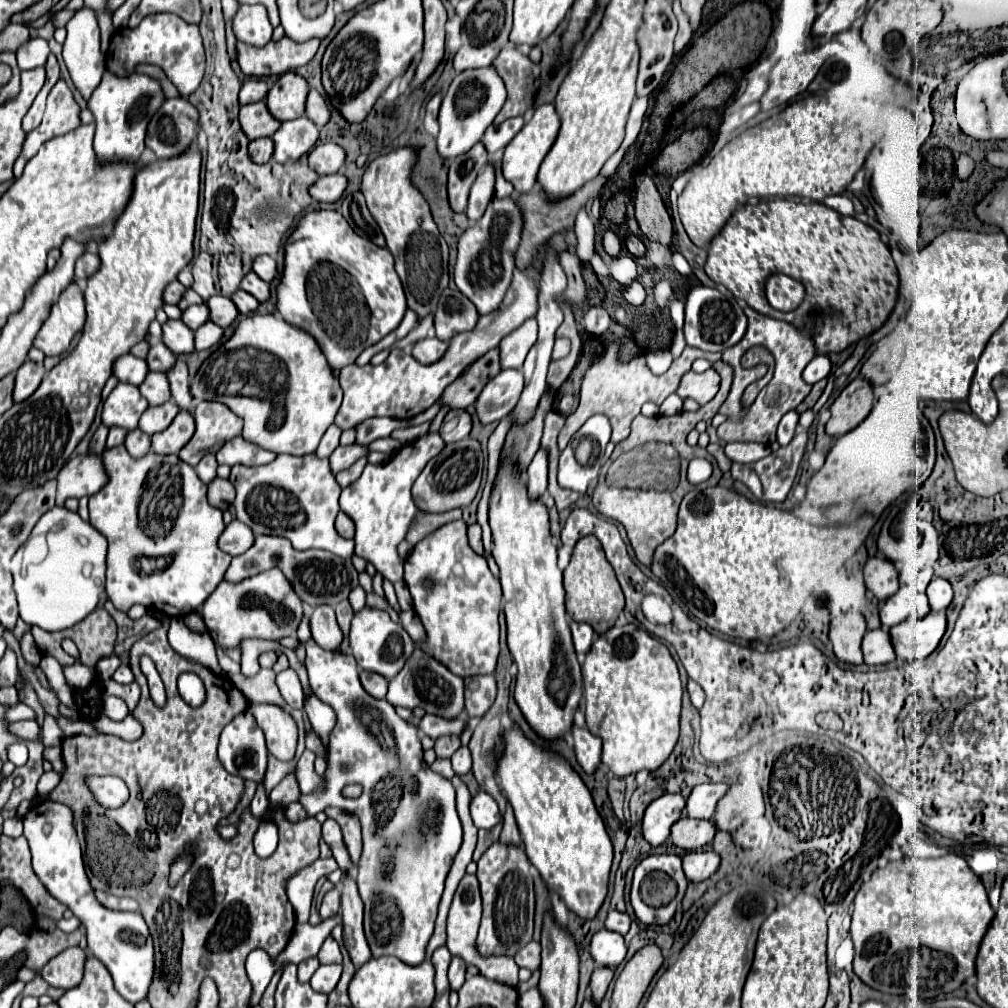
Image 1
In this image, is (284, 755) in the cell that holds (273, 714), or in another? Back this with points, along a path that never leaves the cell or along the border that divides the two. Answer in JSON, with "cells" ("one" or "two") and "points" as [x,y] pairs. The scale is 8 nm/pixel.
{"cells":"one","points":[[282,735]]}

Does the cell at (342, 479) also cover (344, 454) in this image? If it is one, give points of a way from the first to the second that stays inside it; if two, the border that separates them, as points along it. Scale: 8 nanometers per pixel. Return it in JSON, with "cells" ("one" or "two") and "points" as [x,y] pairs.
{"cells":"two","points":[[334,474],[337,474],[339,471],[342,471],[347,467],[350,467],[359,459],[367,457]]}

